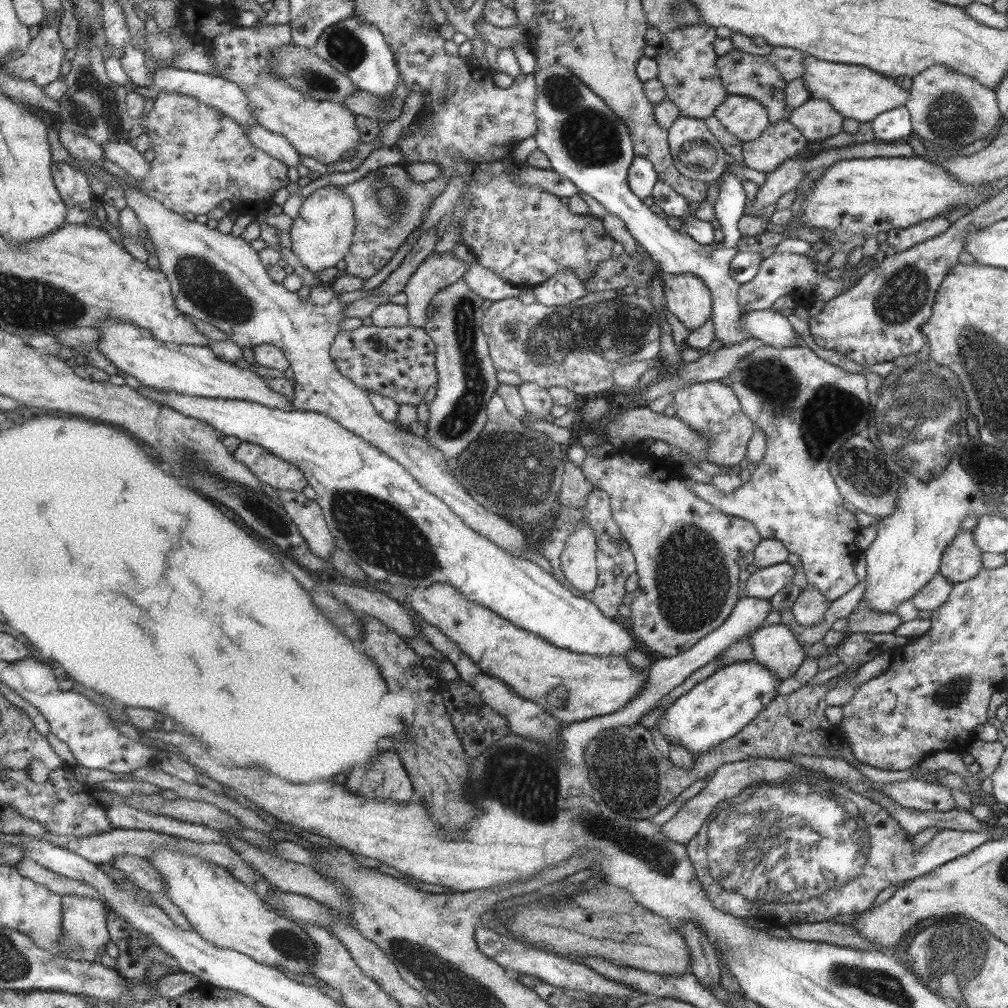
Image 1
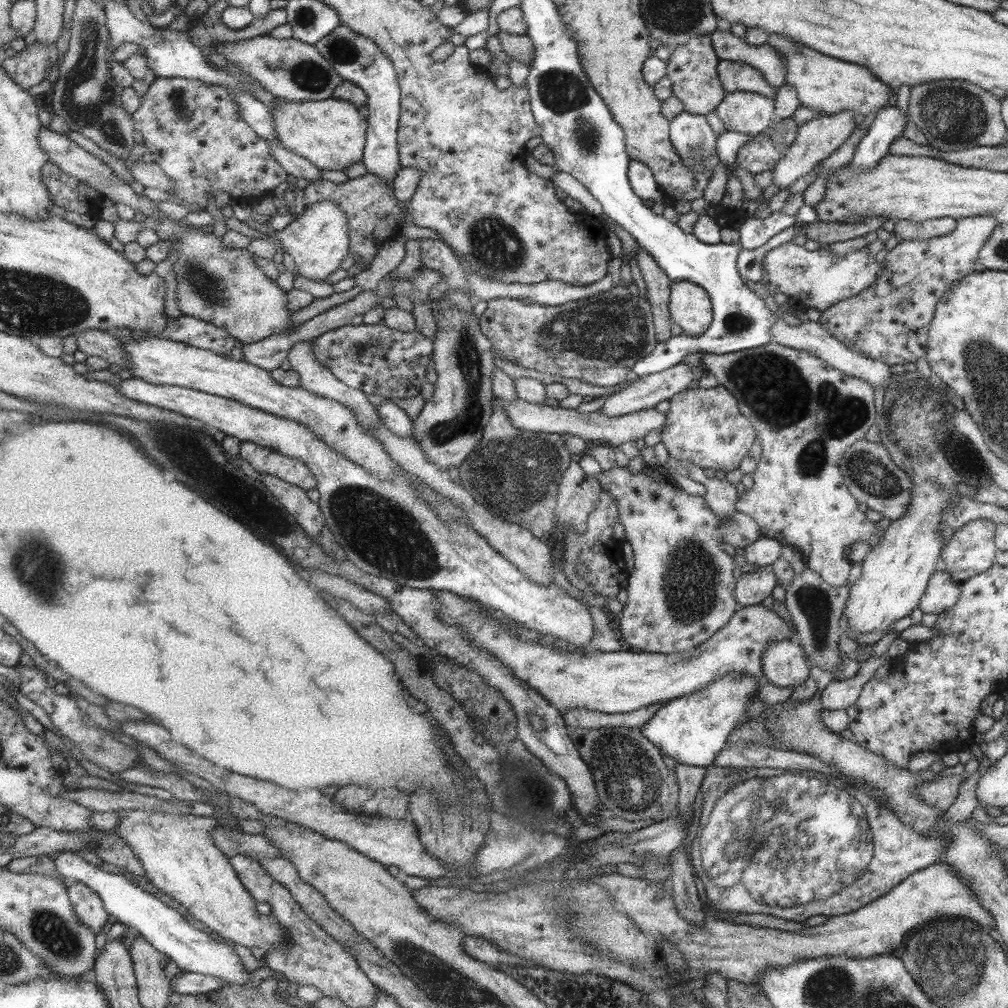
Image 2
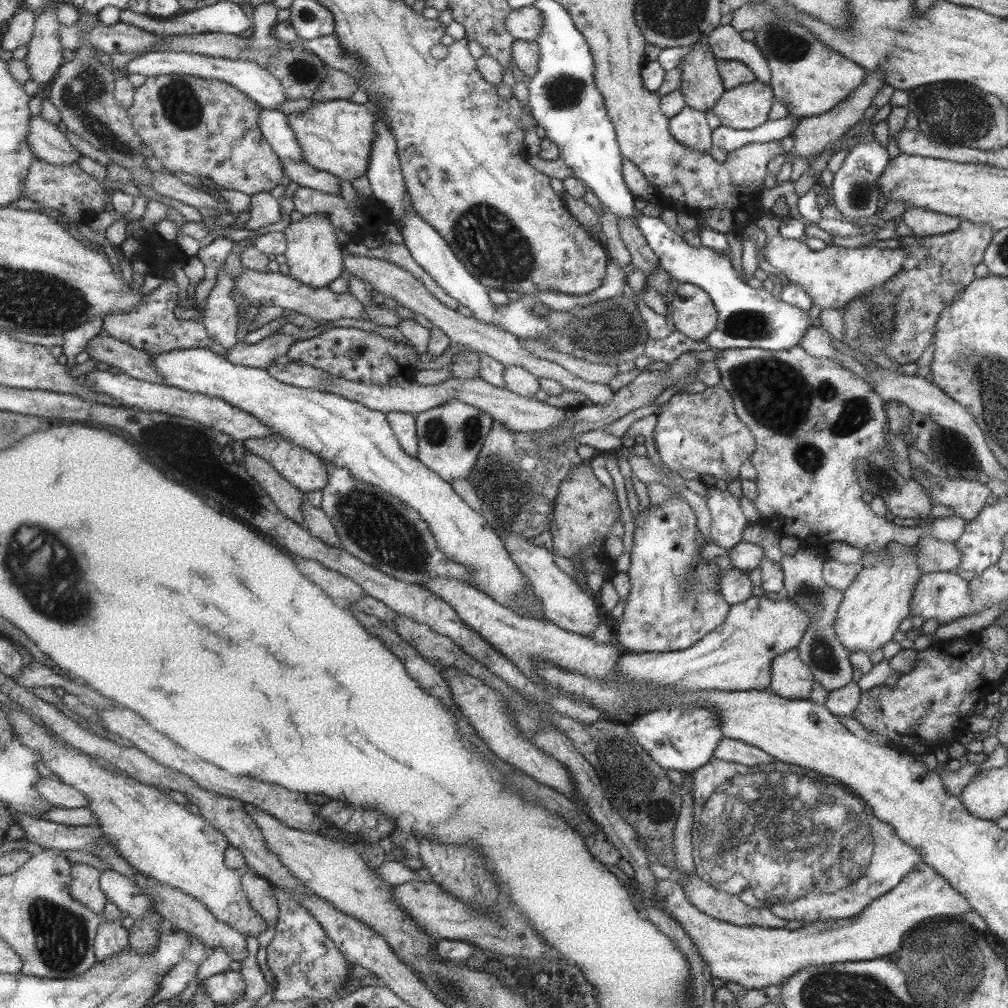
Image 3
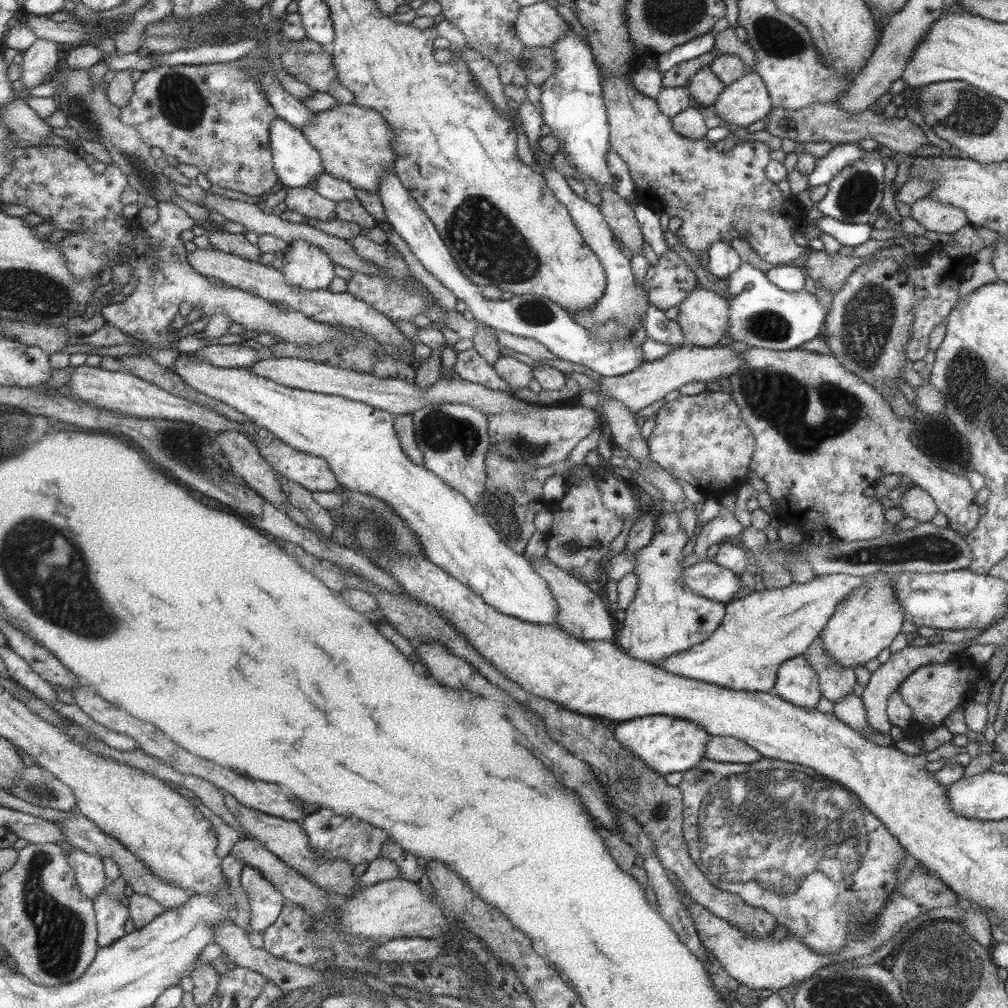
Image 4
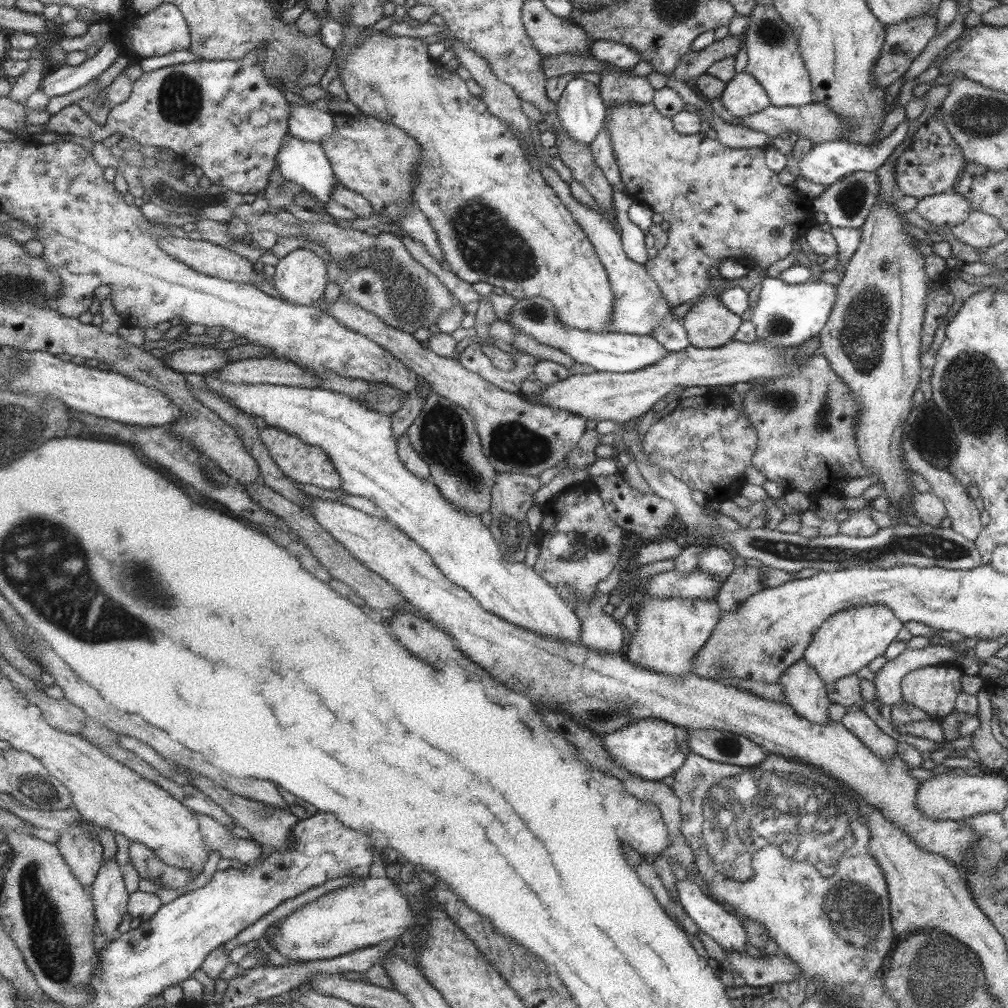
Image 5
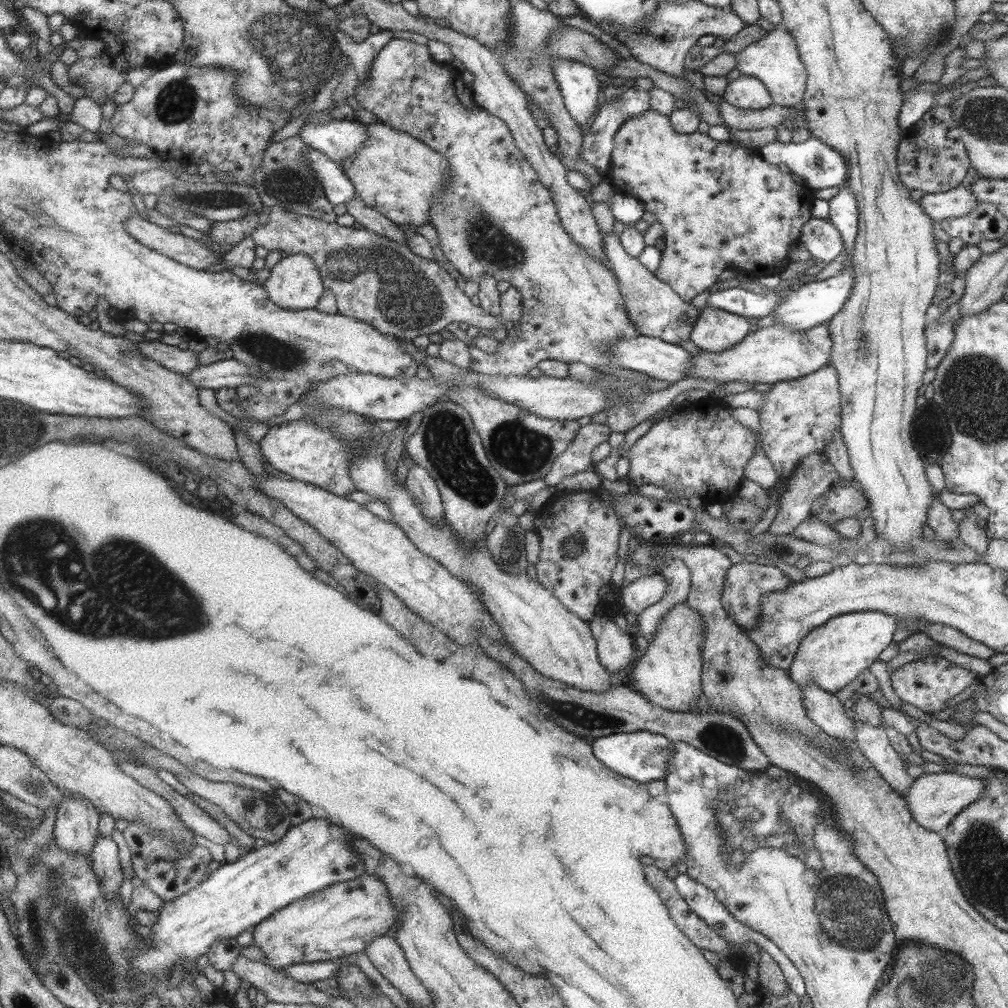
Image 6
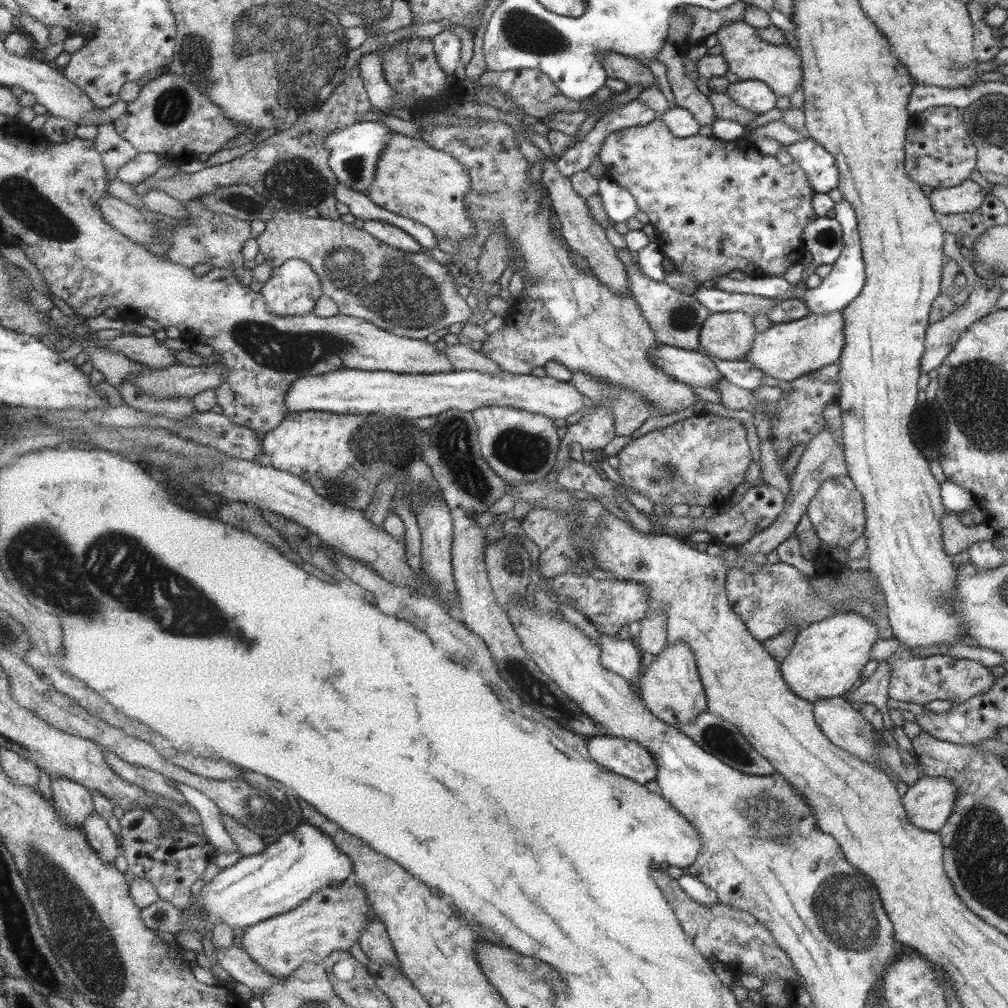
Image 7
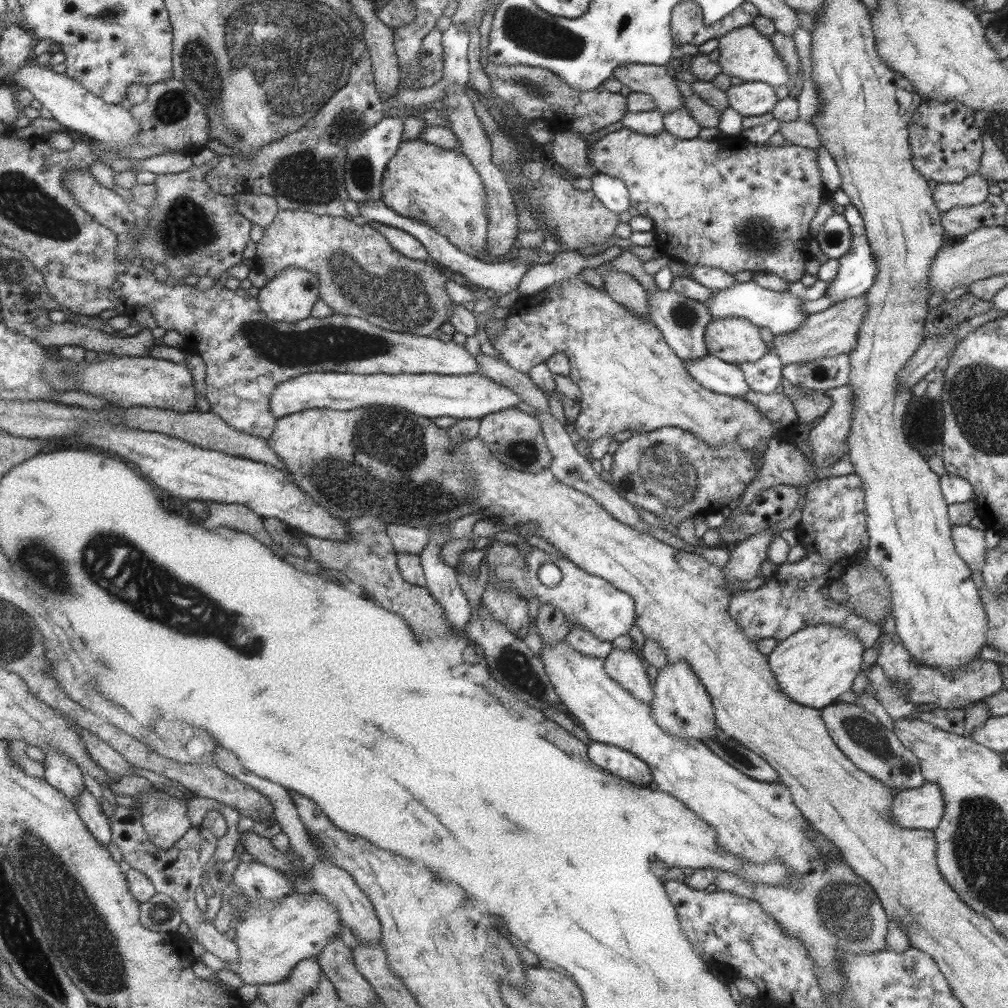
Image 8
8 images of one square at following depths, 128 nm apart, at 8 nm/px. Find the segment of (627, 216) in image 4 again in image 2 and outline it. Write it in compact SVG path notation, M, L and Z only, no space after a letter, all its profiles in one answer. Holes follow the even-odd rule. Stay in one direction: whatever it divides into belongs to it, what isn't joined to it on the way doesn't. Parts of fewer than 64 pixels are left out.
M643 249L635 252L637 266L645 283L645 298L650 304L654 336L657 342L669 339L670 314L668 311L668 298L670 293L670 280L657 266L653 257Z

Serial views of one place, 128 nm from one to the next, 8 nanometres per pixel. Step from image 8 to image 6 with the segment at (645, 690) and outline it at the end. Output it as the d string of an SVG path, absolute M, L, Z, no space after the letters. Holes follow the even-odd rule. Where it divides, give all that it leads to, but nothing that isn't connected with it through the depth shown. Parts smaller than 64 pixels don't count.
M595 616L586 622L597 645L598 660L607 673L623 670L633 660L633 642L613 621Z

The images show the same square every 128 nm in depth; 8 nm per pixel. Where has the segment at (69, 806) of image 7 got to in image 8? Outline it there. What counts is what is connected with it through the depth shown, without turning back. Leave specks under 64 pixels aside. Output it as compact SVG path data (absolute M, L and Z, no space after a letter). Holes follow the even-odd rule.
M49 745L43 752L46 755L44 778L52 787L58 788L77 804L79 795L83 795L86 788L82 768L79 767L77 761L71 759L67 753L63 753L57 747Z

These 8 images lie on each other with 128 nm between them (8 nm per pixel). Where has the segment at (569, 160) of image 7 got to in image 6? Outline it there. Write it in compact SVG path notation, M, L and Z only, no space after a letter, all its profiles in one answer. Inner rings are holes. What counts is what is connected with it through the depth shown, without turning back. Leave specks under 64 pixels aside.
M632 87L619 96L612 97L610 100L605 101L599 109L599 114L595 116L592 123L587 126L587 130L583 133L581 160L585 160L587 164L595 166L599 174L606 178L610 167L613 135L627 118L635 118L635 116L643 114L643 112L646 112L649 108L650 96L648 91L633 90Z

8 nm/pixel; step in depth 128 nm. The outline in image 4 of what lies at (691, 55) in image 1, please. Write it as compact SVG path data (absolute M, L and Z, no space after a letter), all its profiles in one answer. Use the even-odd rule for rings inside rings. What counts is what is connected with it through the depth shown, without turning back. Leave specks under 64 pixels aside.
M703 66L695 70L695 74L687 80L685 89L696 102L706 107L714 104L724 87L714 71L708 66Z

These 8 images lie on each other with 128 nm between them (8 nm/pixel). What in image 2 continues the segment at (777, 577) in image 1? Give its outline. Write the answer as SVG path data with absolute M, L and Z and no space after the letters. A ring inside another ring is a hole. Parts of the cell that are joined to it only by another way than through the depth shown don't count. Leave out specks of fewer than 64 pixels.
M768 567L745 568L735 583L734 592L740 606L760 604L777 584L777 578Z

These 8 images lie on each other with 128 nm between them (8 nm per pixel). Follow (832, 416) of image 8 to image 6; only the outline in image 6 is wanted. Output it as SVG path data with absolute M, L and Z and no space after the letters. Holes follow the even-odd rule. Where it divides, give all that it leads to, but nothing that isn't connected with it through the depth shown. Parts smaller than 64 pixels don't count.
M813 452L807 456L797 465L790 477L786 478L784 493L779 497L780 506L766 534L770 536L791 535L791 532L798 528L803 520L811 516L810 506L813 500L829 489L832 482L841 479L835 468L829 464L826 453Z

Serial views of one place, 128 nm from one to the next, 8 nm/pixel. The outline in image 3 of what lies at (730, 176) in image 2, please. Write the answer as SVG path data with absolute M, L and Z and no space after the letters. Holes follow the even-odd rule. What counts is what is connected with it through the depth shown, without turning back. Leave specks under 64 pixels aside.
M789 115L779 120L767 120L751 130L733 130L719 125L714 130L715 148L721 148L722 152L728 153L757 139L762 139L765 143L779 141L790 135L794 119L795 117Z

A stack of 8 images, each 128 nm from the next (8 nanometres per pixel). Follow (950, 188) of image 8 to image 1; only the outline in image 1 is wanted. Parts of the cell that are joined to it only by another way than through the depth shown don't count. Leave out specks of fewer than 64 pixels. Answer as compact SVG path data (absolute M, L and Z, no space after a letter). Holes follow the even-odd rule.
M935 216L907 228L891 229L886 232L890 252L901 252L925 240L930 240L941 232L945 232L950 227L950 223L942 216Z

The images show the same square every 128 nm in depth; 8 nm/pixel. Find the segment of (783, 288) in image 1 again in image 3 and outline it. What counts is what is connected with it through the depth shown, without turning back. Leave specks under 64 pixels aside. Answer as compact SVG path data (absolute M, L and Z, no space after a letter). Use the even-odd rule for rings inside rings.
M779 233L767 239L767 243L764 245L765 260L768 260L773 268L780 270L784 274L782 278L787 279L789 284L799 284L799 288L802 288L810 296L811 304L817 305L821 309L836 308L839 310L849 299L855 298L855 295L885 283L902 267L903 262L903 249L899 249L899 247L879 249L877 247L845 248L826 245L821 250L815 251L808 249L803 240L783 238Z

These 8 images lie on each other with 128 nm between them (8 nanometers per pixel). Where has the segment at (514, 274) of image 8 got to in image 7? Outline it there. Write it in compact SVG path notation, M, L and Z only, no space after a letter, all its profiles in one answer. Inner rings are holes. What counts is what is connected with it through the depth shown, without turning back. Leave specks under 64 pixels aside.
M339 180L335 181L337 181L337 184L335 184L334 196L339 203L348 207L348 213L352 214L354 218L359 218L359 220L383 220L383 222L392 224L413 237L423 250L437 248L436 236L421 223L395 215L375 205L375 203L371 203L371 200L362 193L350 190L345 184L341 184Z

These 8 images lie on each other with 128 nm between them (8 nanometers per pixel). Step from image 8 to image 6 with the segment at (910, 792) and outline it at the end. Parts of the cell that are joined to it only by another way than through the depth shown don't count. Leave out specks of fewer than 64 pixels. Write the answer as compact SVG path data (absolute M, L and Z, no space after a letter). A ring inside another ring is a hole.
M955 772L923 773L914 779L904 796L910 815L924 829L938 832L949 826L959 811L970 806L986 794L986 785L981 779L967 777Z

